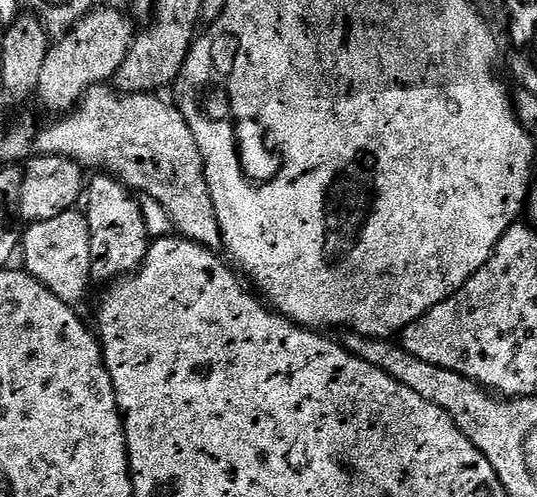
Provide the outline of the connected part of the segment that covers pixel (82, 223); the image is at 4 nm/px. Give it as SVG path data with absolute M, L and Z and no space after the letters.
M74 208L63 212L63 216L54 216L51 220L30 222L24 227L19 247L20 257L25 257L23 269L39 284L43 284L63 304L67 304L78 314L88 315L89 306L85 301L89 298L89 282L93 278L91 272L91 232L80 209Z

